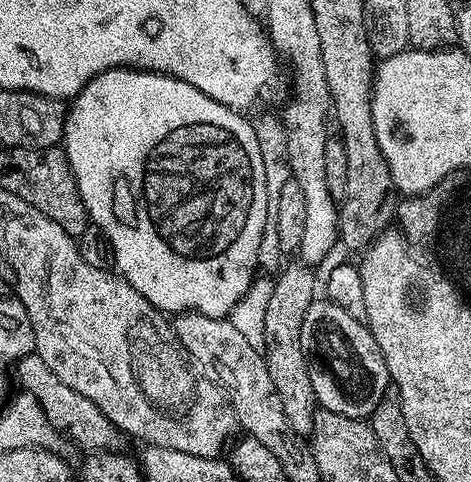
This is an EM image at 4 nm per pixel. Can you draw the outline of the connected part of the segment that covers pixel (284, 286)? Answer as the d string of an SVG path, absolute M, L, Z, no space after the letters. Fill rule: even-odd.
M304 262L296 263L287 265L273 280L263 325L263 355L267 370L271 374L271 382L275 382L275 390L279 390L279 399L283 401L283 414L287 414L287 422L291 422L291 430L295 430L300 436L308 437L313 431L313 419L319 405L315 398L315 386L311 386L311 374L303 350L301 331L303 314L313 305L313 291L316 288L318 291L319 280L313 277L314 269L310 265Z

